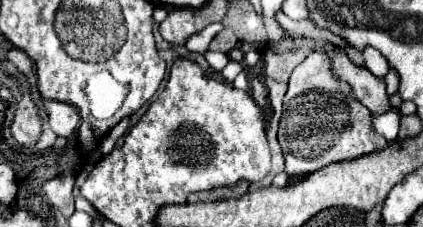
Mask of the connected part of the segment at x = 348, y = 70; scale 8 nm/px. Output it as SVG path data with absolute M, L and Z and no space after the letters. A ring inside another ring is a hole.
M336 48L334 52L324 50L324 54L332 60L334 76L346 80L352 86L354 96L373 114L382 114L392 107L386 96L384 78L378 78L370 70L352 64L346 54L336 54Z

